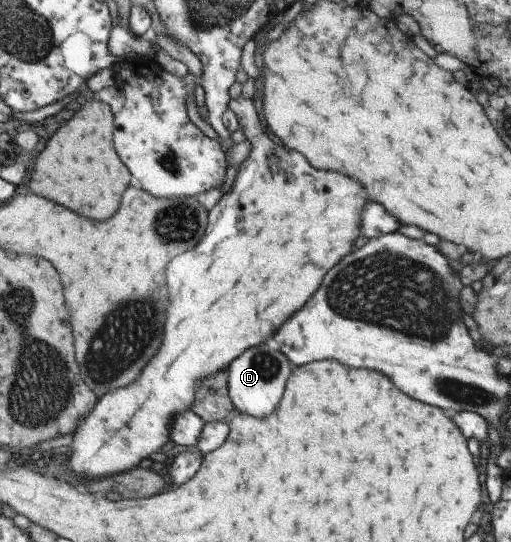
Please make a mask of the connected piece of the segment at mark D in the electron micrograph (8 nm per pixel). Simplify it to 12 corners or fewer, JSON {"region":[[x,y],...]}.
{"region":[[268,345],[246,349],[228,365],[236,411],[272,413],[289,359]]}

